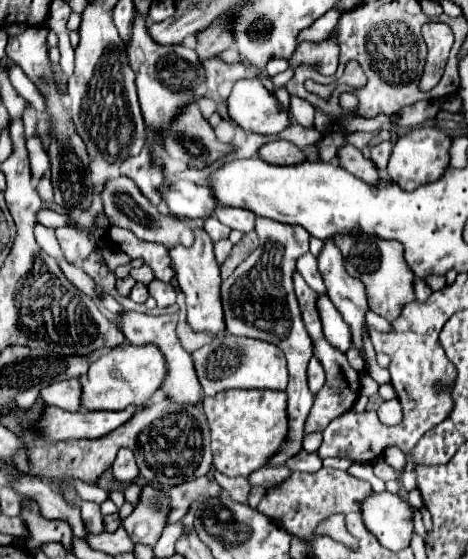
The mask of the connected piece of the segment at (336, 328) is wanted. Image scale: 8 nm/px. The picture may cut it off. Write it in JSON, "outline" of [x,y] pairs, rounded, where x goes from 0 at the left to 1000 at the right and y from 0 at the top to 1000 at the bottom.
{"outline":[[[697,528],[679,531],[679,556],[688,556],[688,585],[692,585],[697,606],[705,606],[714,621],[739,631],[752,621],[748,581],[731,571],[722,553],[709,546],[709,538]]]}

